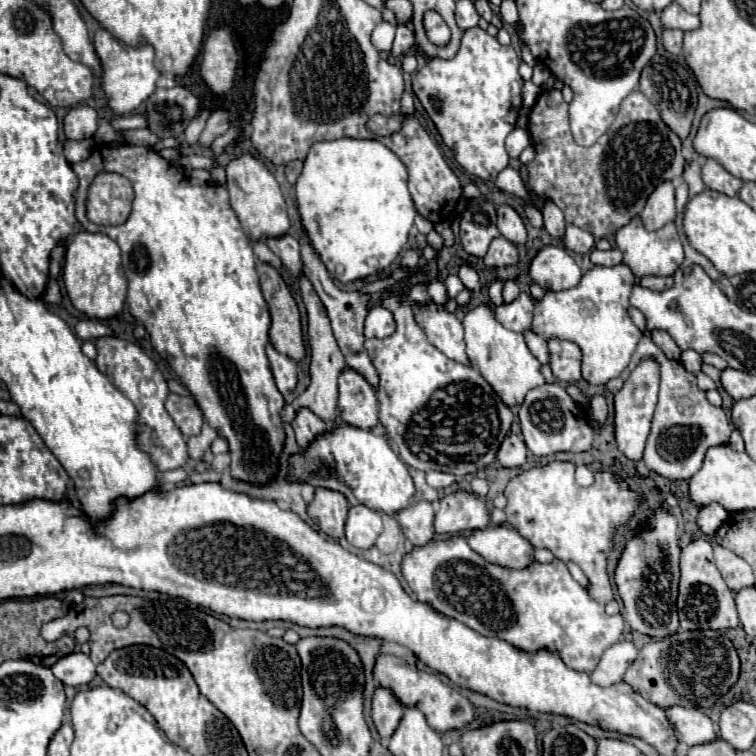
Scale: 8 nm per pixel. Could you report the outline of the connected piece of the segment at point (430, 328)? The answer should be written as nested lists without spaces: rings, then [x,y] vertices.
[[[429,303],[425,307],[415,307],[417,323],[425,329],[429,341],[449,359],[457,363],[469,363],[469,357],[465,353],[465,341],[463,341],[463,325],[453,315],[447,313],[445,307]]]

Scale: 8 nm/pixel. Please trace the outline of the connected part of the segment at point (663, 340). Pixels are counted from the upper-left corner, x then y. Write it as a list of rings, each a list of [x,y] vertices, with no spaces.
[[[661,329],[651,331],[651,339],[653,339],[653,343],[657,343],[657,347],[661,347],[661,351],[665,351],[665,355],[669,355],[669,359],[679,359],[681,349],[665,331],[661,331]]]

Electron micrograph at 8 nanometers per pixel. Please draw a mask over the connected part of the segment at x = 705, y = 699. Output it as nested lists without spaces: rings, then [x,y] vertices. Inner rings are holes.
[[[683,631],[647,643],[629,665],[623,681],[657,707],[695,707],[709,709],[735,685],[739,677],[739,657],[721,631]]]

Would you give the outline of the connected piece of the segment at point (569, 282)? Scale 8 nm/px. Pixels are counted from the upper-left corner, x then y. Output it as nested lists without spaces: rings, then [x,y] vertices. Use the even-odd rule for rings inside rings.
[[[545,245],[533,257],[529,265],[529,275],[535,283],[549,291],[571,289],[581,281],[581,269],[575,259],[563,249],[555,245]]]

